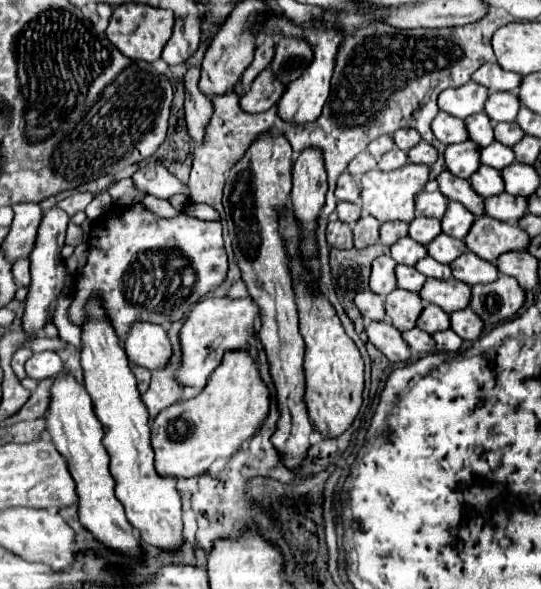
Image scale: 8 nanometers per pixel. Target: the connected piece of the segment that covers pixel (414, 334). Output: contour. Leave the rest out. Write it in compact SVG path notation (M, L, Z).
M412 328L412 330L402 332L402 338L406 340L406 344L408 344L414 352L424 352L424 354L436 352L434 338L432 338L428 332L422 332L420 328Z

